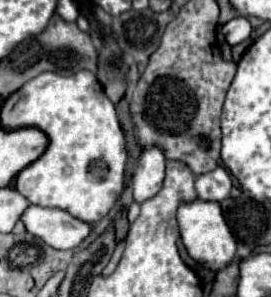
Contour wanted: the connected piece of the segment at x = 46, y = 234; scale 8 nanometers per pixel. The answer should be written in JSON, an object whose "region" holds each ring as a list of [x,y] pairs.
{"region":[[[30,205],[26,215],[22,215],[26,231],[40,237],[46,245],[54,249],[76,249],[88,235],[90,225],[72,217],[62,209],[46,209]]]}

